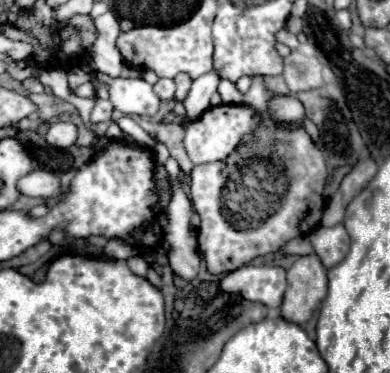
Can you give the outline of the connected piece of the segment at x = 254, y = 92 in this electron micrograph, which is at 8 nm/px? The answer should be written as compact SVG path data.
M254 77L252 79L252 85L248 89L248 93L244 95L244 101L242 103L248 103L252 107L256 107L260 113L266 111L266 103L268 103L268 89L264 87L262 83L262 77Z

